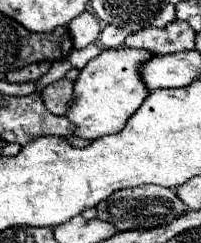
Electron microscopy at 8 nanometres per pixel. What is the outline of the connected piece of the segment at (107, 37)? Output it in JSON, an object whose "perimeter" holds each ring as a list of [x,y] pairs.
{"perimeter":[[[107,26],[107,28],[101,32],[101,44],[103,44],[105,48],[121,48],[127,34],[129,34],[129,30],[117,30],[117,28],[113,28],[113,26]]]}

